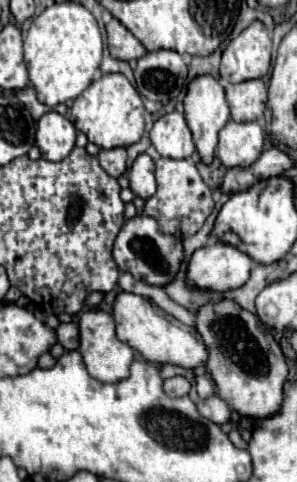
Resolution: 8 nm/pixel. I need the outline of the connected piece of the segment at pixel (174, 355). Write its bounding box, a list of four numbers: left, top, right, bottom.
[114,293,208,369]

